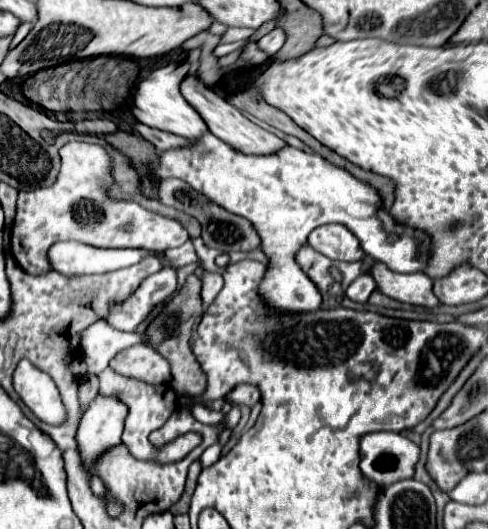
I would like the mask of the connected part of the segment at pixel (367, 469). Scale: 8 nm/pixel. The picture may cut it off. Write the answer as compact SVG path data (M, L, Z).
M372 432L360 440L360 468L380 488L414 476L420 446L396 432Z

